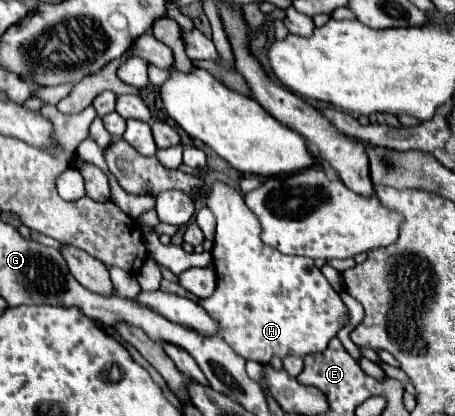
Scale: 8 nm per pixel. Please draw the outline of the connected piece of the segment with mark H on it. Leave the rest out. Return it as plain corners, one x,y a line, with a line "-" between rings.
214,182
208,194
208,208
214,212
218,222
212,248
218,284
208,300
200,300
200,306
218,322
224,342
242,358
260,364
268,364
274,356
284,358
288,354
306,356
322,352
338,334
338,330
348,324
348,308
328,284
324,274
314,266
314,260
304,256
286,256
276,248
264,244
260,238
262,226
258,218
244,204
242,196
224,182

